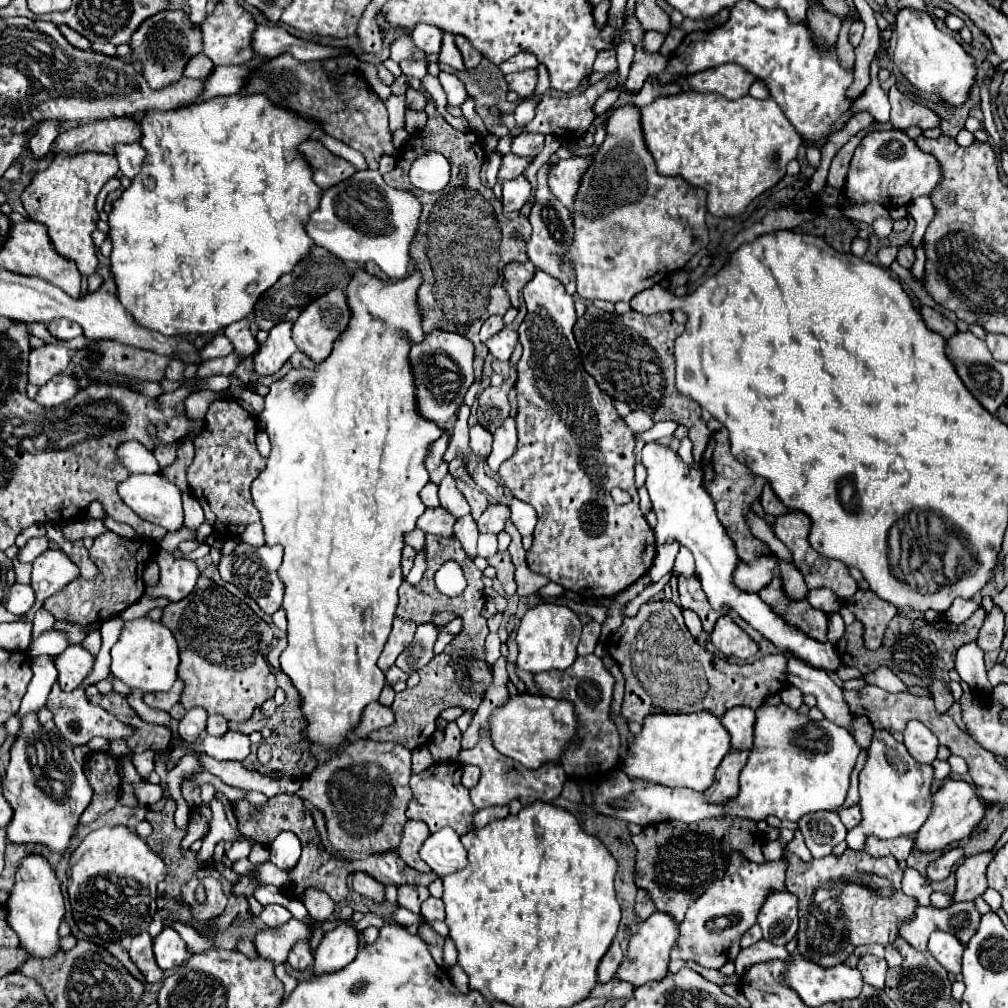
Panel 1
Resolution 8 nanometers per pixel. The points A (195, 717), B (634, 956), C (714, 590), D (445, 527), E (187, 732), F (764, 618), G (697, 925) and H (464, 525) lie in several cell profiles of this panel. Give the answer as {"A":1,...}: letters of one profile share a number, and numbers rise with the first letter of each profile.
{"A":1,"B":2,"C":3,"D":4,"E":1,"F":3,"G":5,"H":6}

